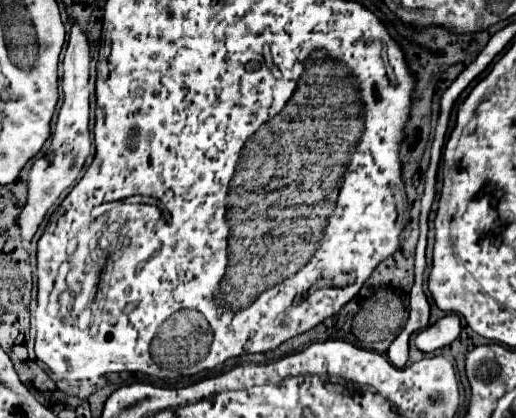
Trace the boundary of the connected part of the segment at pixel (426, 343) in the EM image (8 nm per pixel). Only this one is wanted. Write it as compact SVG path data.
M449 314L441 320L437 320L435 324L431 324L429 328L421 330L415 336L415 346L421 352L433 352L437 348L443 348L447 344L451 344L461 332L461 322L457 314Z

